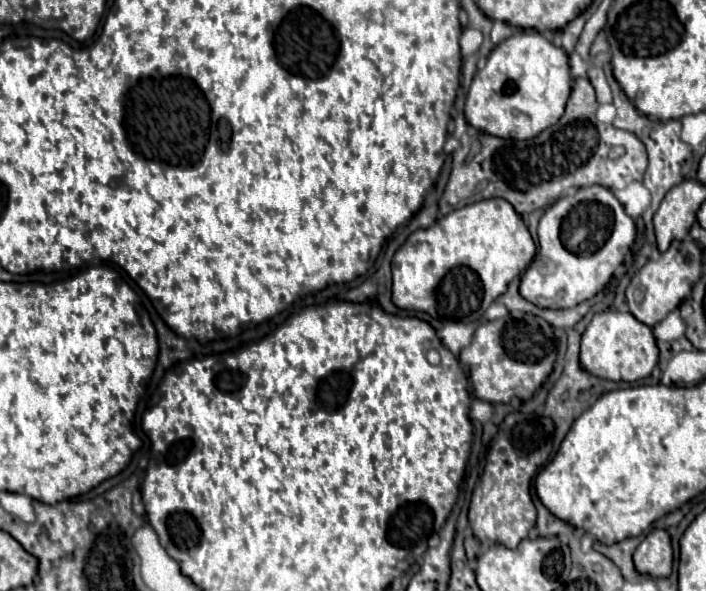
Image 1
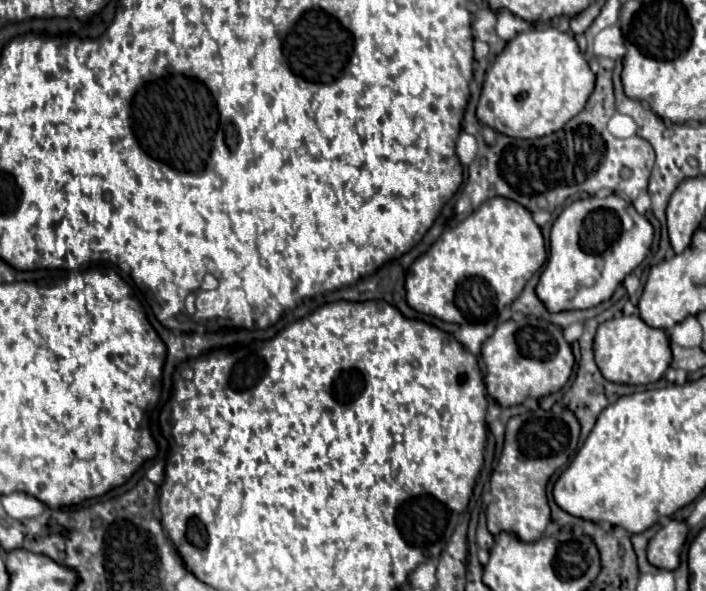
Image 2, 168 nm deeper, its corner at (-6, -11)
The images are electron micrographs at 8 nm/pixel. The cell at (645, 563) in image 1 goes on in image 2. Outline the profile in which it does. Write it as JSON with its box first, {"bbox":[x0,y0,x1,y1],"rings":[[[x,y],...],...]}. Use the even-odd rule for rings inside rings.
{"bbox":[647,520,687,570],"rings":[[[671,520],[663,526],[651,540],[647,550],[647,560],[651,566],[661,570],[675,570],[679,566],[681,546],[687,538],[687,526],[681,520]]]}

